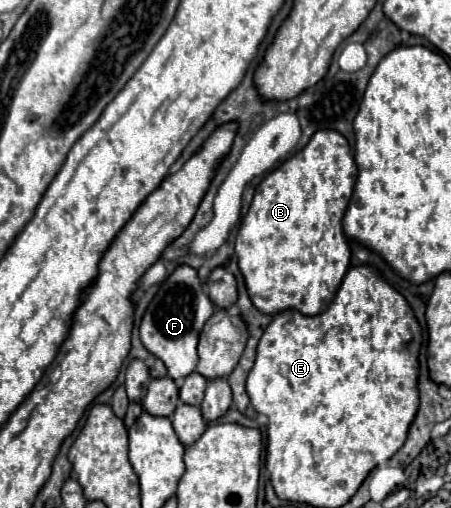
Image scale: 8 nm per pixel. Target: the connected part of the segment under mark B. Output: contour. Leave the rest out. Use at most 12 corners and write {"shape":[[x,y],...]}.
{"shape":[[321,129],[257,185],[235,253],[261,313],[331,305],[357,165]]}

